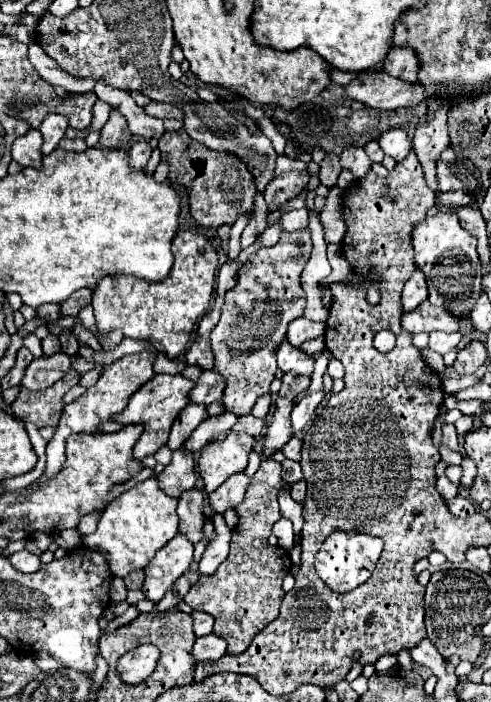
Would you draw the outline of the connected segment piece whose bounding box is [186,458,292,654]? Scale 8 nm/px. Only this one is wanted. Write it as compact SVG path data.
M266 458L262 460L258 472L252 476L252 484L246 492L246 498L242 504L238 504L236 512L240 516L234 532L232 532L232 542L230 542L230 554L228 558L218 566L218 572L212 576L200 576L200 580L190 588L190 592L186 594L186 602L210 602L210 614L214 616L214 634L222 636L228 642L228 652L230 654L242 654L250 642L254 640L254 636L266 628L266 624L270 624L272 620L278 618L278 610L284 598L284 590L282 590L282 580L286 574L290 574L290 554L280 548L280 546L270 546L268 544L268 536L272 532L272 526L276 520L282 518L280 508L278 508L278 490L280 490L280 482L282 482L282 466L272 460Z

